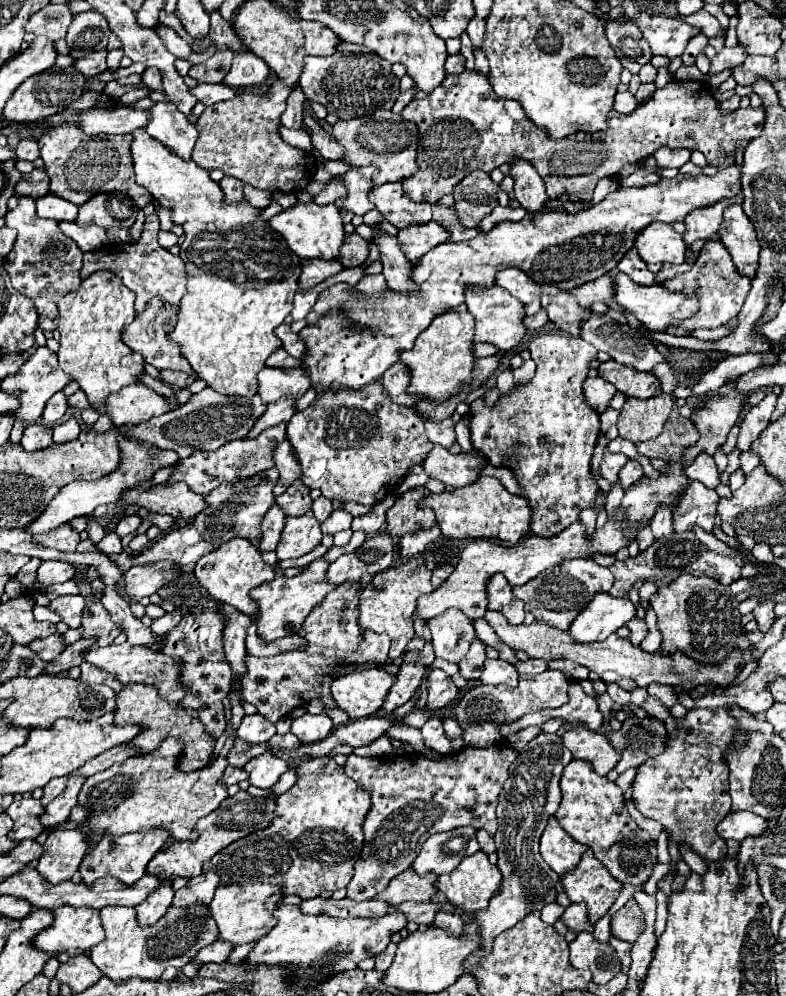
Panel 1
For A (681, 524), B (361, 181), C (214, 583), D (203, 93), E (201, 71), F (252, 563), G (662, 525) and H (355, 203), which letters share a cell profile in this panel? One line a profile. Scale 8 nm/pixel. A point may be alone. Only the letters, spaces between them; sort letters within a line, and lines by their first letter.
A
B H
C F
D
E
G

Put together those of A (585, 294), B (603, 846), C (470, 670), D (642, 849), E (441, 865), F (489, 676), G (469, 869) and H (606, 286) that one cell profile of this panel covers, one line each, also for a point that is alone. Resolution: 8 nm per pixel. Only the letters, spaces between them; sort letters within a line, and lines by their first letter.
A H
B D
C
E
F
G

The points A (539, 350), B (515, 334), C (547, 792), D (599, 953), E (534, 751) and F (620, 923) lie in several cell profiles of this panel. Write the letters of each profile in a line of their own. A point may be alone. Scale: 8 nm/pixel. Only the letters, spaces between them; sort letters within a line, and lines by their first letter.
A
B
C E
D
F

